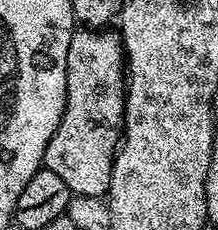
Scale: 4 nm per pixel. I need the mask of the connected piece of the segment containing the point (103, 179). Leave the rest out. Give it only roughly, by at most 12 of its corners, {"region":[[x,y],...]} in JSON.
{"region":[[75,28],[46,148],[75,197],[105,198],[126,114],[113,28]]}

